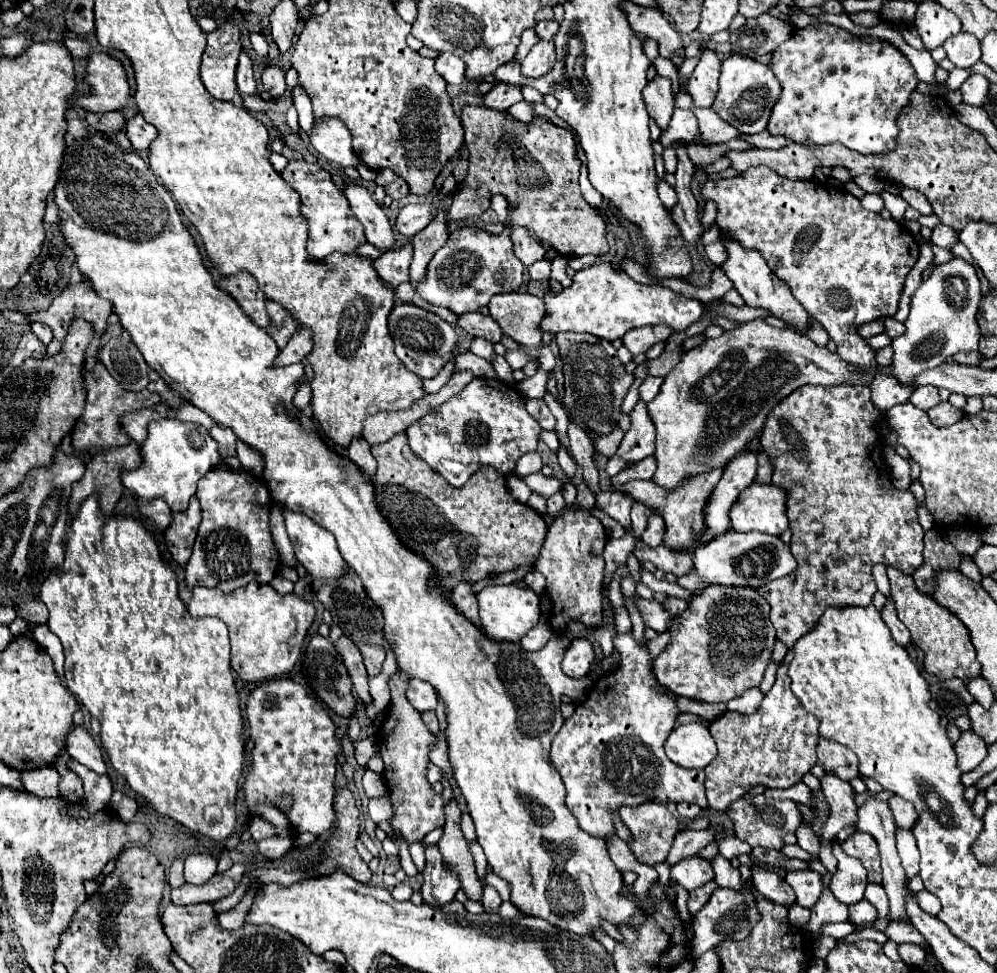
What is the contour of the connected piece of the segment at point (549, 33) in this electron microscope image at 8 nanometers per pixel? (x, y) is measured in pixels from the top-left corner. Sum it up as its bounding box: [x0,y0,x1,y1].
[535,20,559,40]

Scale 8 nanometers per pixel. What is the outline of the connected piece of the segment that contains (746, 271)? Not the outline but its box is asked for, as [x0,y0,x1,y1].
[719,230,809,330]

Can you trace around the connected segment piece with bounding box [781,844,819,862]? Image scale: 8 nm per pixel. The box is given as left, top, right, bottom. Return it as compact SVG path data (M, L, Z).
M791 844L791 846L783 846L783 850L781 850L785 856L789 856L789 858L799 858L799 860L805 860L805 862L809 862L809 860L819 860L819 856L813 856L813 854L807 854L803 848L799 848L797 844Z

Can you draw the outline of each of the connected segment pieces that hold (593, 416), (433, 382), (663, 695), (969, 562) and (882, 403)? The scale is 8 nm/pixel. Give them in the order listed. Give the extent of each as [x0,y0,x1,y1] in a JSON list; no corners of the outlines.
[[557,332,633,434],[421,362,453,394],[551,632,709,838],[961,554,981,582],[869,372,911,414]]

